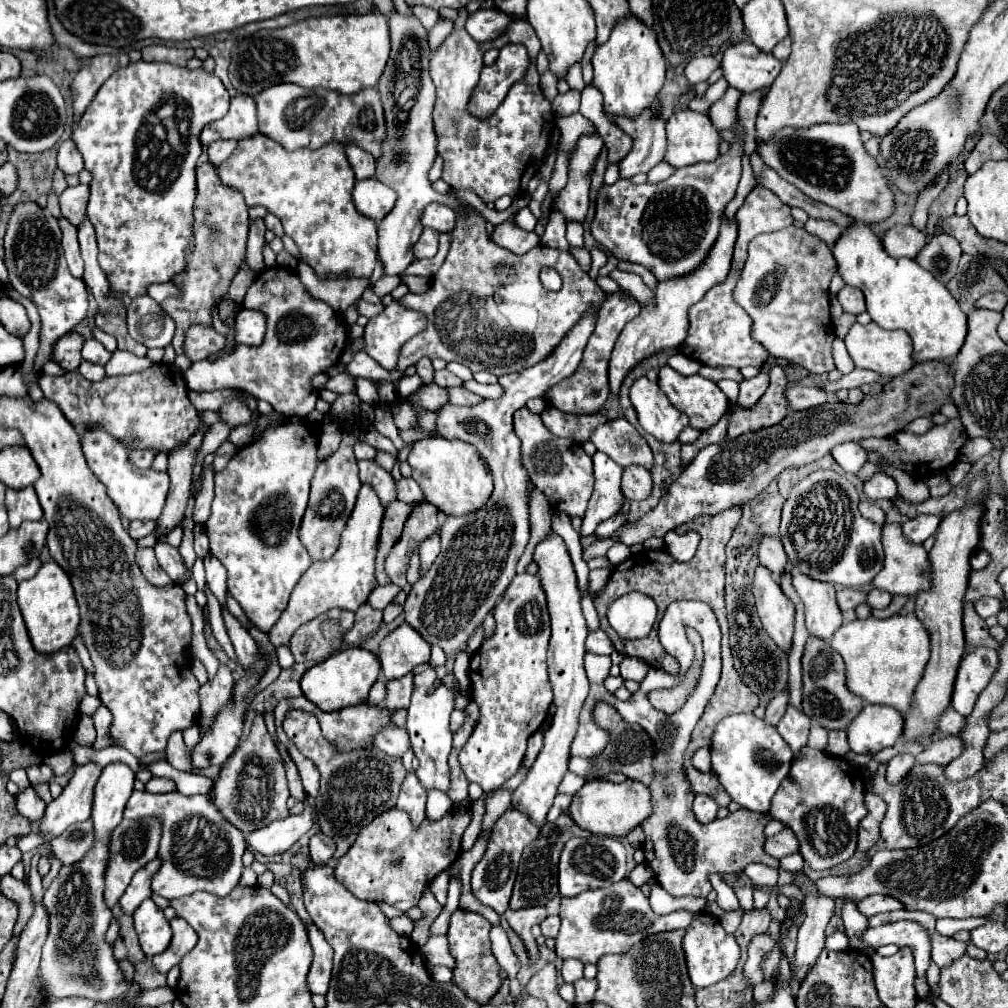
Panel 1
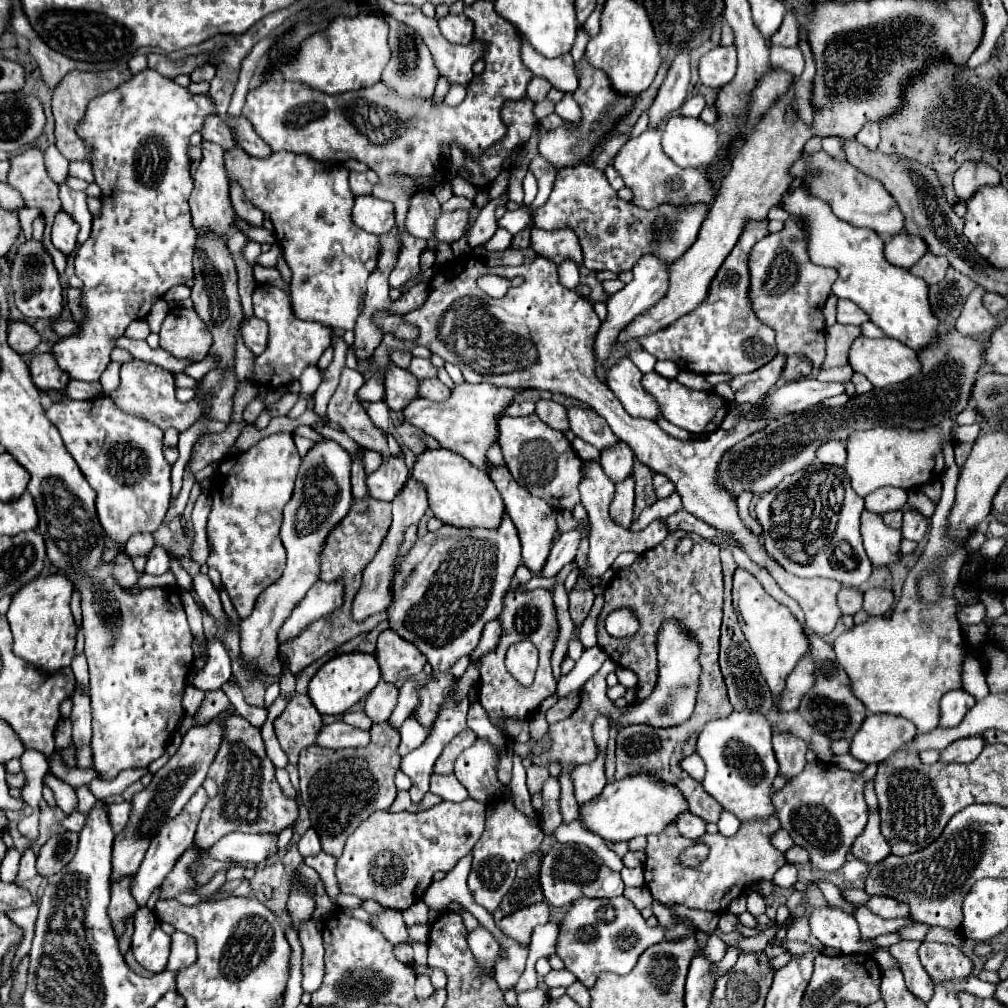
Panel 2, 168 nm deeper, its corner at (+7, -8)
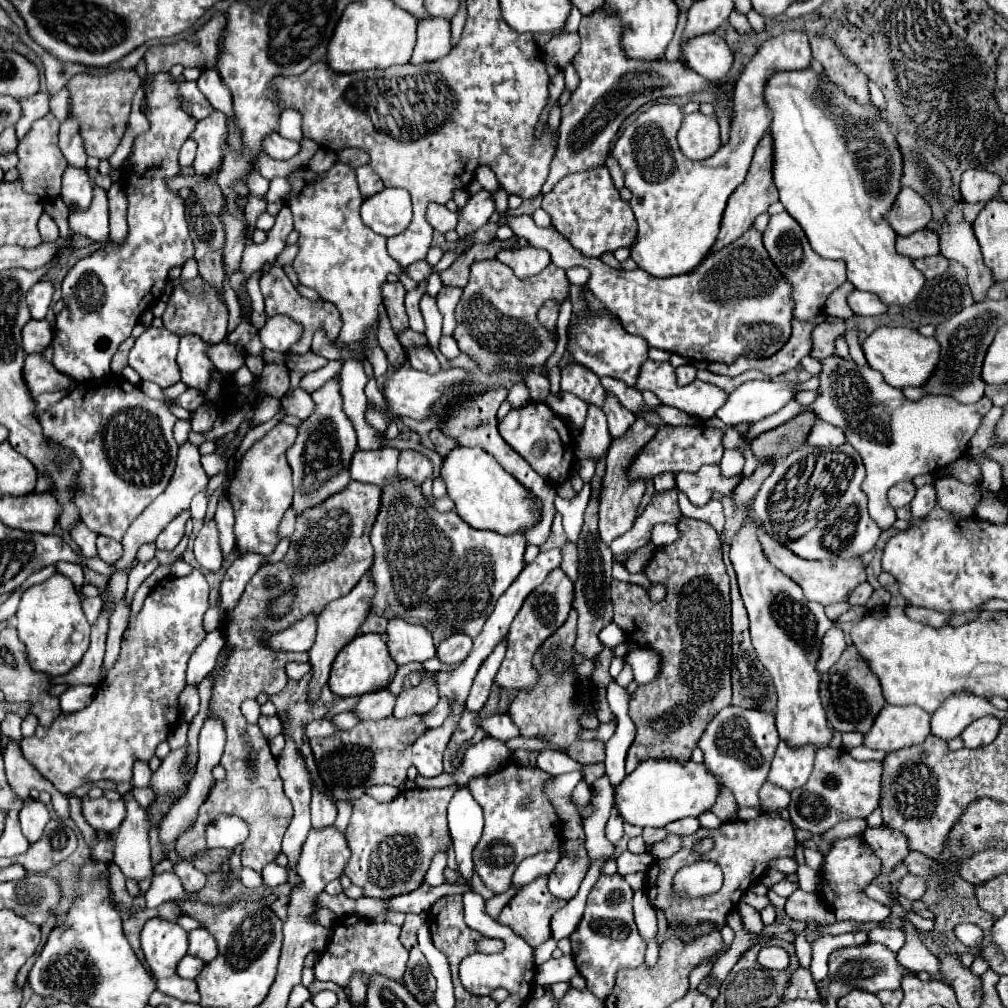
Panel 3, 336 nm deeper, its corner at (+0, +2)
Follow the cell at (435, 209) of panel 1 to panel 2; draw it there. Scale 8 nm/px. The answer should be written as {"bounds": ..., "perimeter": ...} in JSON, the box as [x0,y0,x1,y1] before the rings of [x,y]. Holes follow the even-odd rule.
{"bounds":[436,211,470,243],"perimeter":[[[468,211],[442,213],[438,223],[436,223],[436,239],[454,243],[460,237],[464,237],[464,233],[468,231],[468,225],[470,225],[470,213]]]}

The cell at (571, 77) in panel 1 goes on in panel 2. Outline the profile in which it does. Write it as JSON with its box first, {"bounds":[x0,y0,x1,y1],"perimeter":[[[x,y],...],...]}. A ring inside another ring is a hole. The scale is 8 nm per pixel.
{"bounds":[522,41,578,93],"perimeter":[[[522,41],[522,61],[534,75],[548,79],[554,89],[560,89],[564,93],[576,91],[578,79],[574,73],[574,61],[570,53],[564,53],[556,59],[546,59],[540,53],[534,53],[534,49],[530,49],[530,45]]]}

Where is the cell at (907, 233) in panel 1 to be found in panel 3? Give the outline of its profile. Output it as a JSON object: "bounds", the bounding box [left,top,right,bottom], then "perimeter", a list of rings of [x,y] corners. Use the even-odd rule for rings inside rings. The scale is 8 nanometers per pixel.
{"bounds":[897,229,939,259],"perimeter":[[[919,229],[911,235],[897,237],[897,253],[919,259],[919,257],[931,257],[939,253],[939,235],[929,229]]]}

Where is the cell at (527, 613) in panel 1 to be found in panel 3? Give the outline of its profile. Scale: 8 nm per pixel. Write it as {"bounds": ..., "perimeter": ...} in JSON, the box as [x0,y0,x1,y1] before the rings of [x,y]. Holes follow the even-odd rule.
{"bounds":[495,569,573,693],"perimeter":[[[553,569],[547,575],[547,579],[535,591],[529,593],[521,611],[517,613],[517,617],[511,623],[511,631],[507,635],[507,653],[501,663],[499,673],[495,677],[495,683],[503,691],[507,691],[507,693],[531,691],[537,685],[539,675],[531,661],[533,651],[537,651],[537,647],[541,647],[541,643],[545,643],[545,639],[549,639],[549,635],[553,635],[553,631],[557,631],[565,623],[565,619],[569,617],[569,611],[571,611],[571,603],[573,603],[573,583],[561,569]]]}

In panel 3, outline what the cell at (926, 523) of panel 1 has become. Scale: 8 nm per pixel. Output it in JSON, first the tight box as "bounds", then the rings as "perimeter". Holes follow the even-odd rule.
{"bounds":[911,485,935,519],"perimeter":[[[923,485],[917,489],[915,499],[911,501],[911,515],[913,519],[927,519],[935,507],[935,487]]]}

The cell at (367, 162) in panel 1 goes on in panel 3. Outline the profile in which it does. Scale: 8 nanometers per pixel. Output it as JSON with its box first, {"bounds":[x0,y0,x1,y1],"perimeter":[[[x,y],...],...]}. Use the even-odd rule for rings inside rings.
{"bounds":[357,165,385,197],"perimeter":[[[363,165],[363,167],[357,169],[357,181],[359,181],[359,189],[361,189],[363,197],[371,197],[371,195],[379,193],[385,187],[381,183],[379,175],[369,165]]]}

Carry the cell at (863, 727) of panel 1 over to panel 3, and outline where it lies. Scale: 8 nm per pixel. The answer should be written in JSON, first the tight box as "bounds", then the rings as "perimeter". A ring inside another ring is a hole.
{"bounds":[863,705,931,753],"perimeter":[[[885,705],[869,733],[865,733],[863,745],[885,753],[919,745],[929,735],[929,721],[931,715],[921,707]]]}

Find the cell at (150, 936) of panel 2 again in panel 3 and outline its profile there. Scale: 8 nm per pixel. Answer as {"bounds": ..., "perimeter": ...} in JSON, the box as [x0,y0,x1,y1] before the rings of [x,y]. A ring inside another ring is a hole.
{"bounds":[141,917,199,1003],"perimeter":[[[153,917],[145,923],[141,931],[141,949],[149,963],[151,973],[157,979],[157,989],[169,997],[175,997],[183,1003],[199,1003],[199,991],[195,980],[181,979],[175,975],[177,963],[187,955],[187,931],[183,931],[177,923],[165,921],[161,917]]]}

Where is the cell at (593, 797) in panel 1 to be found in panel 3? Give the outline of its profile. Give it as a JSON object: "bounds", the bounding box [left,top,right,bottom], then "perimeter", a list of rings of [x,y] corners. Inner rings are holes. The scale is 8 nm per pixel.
{"bounds":[615,761,719,827],"perimeter":[[[645,761],[639,763],[633,773],[629,773],[615,787],[615,807],[625,823],[637,827],[665,827],[677,819],[699,817],[709,811],[719,793],[719,783],[705,769],[705,765],[687,761]]]}

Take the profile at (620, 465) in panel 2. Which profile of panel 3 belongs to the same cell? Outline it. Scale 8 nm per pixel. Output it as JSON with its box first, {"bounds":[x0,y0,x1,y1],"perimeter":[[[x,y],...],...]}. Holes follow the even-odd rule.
{"bounds":[603,395,635,439],"perimeter":[[[607,395],[603,411],[607,415],[609,433],[613,439],[619,439],[635,423],[635,415],[631,411],[627,411],[625,407],[621,407],[613,395]]]}

